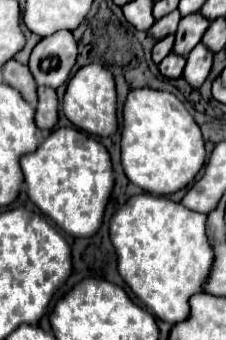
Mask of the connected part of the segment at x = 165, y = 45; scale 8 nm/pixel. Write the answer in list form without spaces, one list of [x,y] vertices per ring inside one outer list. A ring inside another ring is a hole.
[[[169,35],[169,37],[163,37],[161,41],[155,43],[155,47],[153,47],[153,51],[151,51],[151,59],[153,59],[153,63],[161,63],[161,61],[171,53],[173,39],[175,39],[175,37]]]

